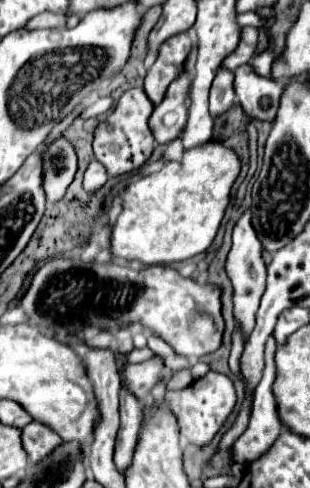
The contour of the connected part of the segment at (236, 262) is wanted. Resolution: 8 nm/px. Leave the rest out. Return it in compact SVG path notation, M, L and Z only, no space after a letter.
M243 215L235 229L233 229L233 247L229 251L229 257L227 257L227 275L235 287L235 295L233 295L233 303L235 303L235 319L237 323L241 325L241 331L243 331L243 341L247 343L247 335L251 335L253 327L255 327L255 313L259 309L259 301L261 301L261 295L265 291L265 275L267 275L267 269L265 269L265 263L263 263L263 257L261 257L261 243L251 227L251 221L249 221L249 215Z

